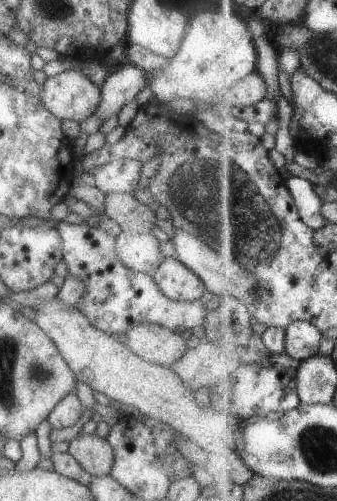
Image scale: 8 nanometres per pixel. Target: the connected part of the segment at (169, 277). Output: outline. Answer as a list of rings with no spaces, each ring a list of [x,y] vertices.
[[[173,257],[164,258],[151,277],[168,299],[191,302],[206,297],[201,280]]]

